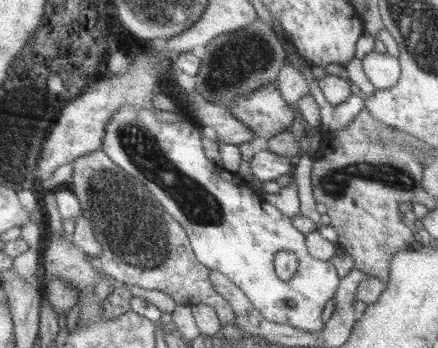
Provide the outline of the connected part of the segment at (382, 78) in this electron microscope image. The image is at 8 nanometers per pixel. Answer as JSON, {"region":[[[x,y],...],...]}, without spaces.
{"region":[[[373,50],[361,60],[363,70],[375,88],[389,90],[398,83],[402,68],[397,57]]]}

